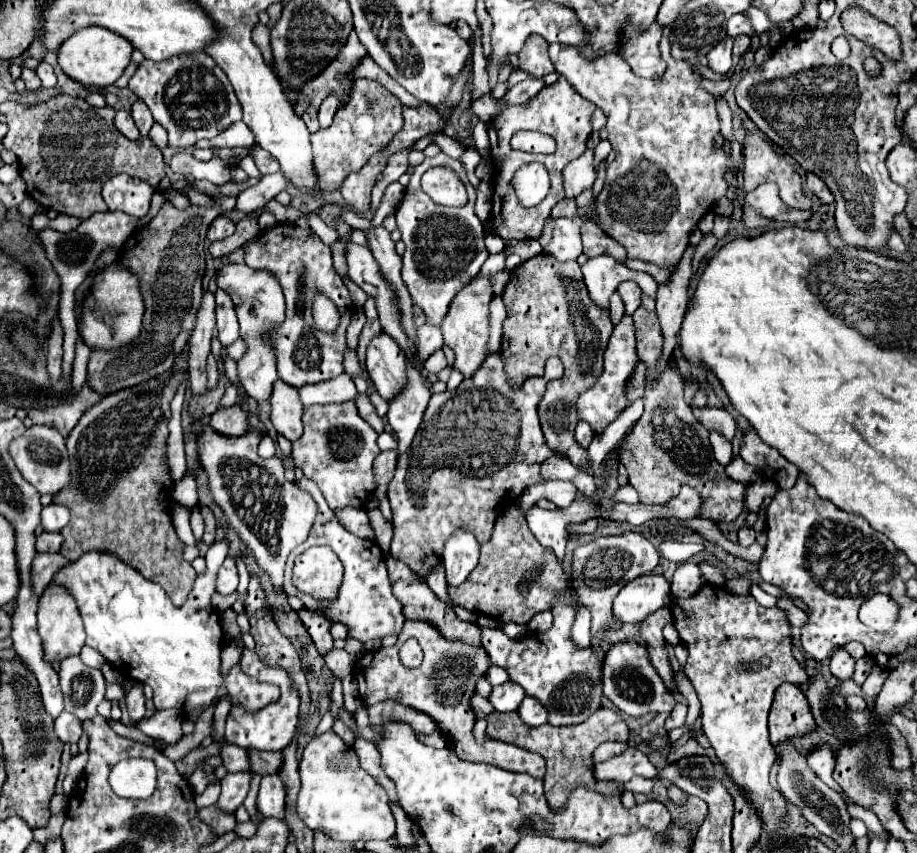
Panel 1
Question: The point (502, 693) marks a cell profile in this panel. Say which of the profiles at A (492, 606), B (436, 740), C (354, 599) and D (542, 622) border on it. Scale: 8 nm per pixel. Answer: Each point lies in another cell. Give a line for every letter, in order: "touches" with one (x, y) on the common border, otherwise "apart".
A: apart
B: apart
C: apart
D: apart

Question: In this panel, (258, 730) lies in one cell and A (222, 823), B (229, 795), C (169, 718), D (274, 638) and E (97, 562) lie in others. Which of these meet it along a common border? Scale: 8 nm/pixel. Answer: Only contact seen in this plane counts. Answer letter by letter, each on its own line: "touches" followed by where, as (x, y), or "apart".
A: apart
B: apart
C: apart
D: touches (289, 676)
E: touches (260, 681)

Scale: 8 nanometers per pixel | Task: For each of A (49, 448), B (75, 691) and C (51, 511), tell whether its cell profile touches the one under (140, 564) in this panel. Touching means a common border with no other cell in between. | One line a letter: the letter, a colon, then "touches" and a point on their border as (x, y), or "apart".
A: touches (69, 468)
B: apart
C: touches (66, 509)

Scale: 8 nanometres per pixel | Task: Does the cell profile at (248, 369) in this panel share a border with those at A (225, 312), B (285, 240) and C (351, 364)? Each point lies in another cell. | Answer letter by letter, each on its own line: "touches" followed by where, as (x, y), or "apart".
A: touches (233, 306)
B: touches (284, 312)
C: apart

